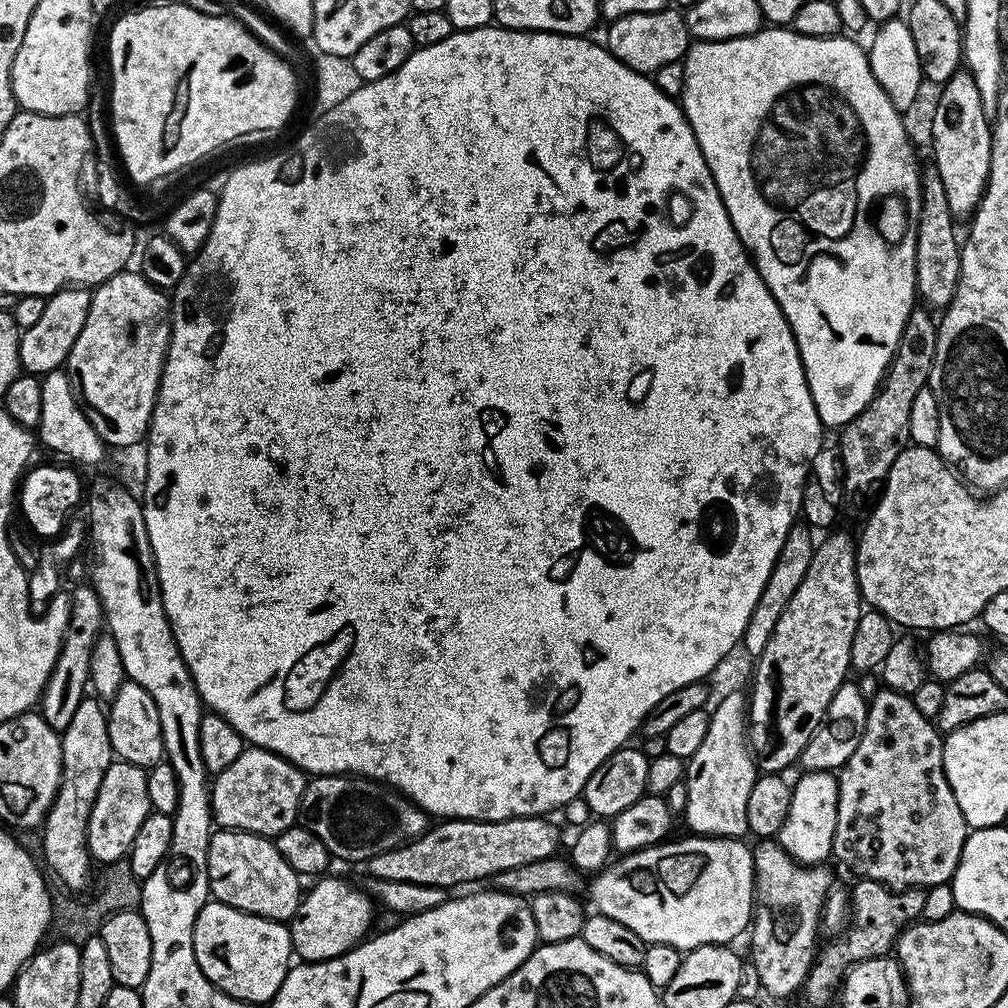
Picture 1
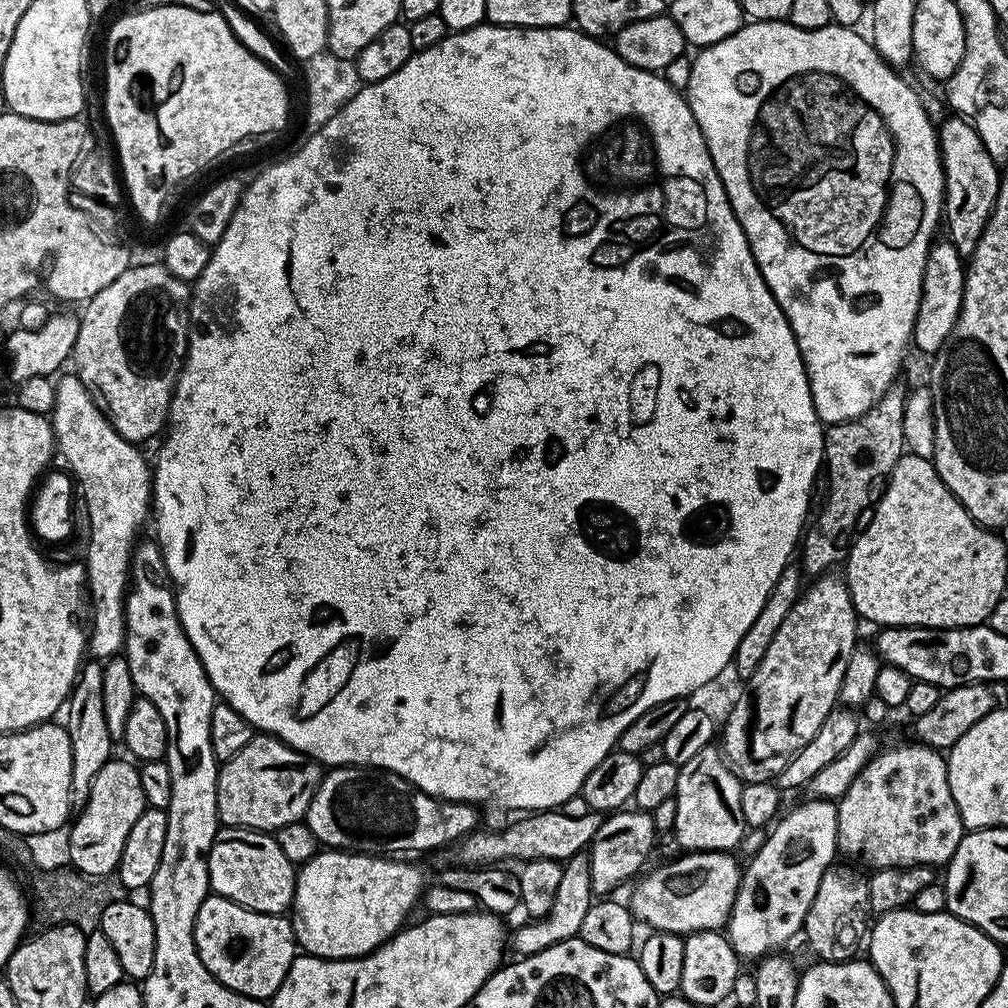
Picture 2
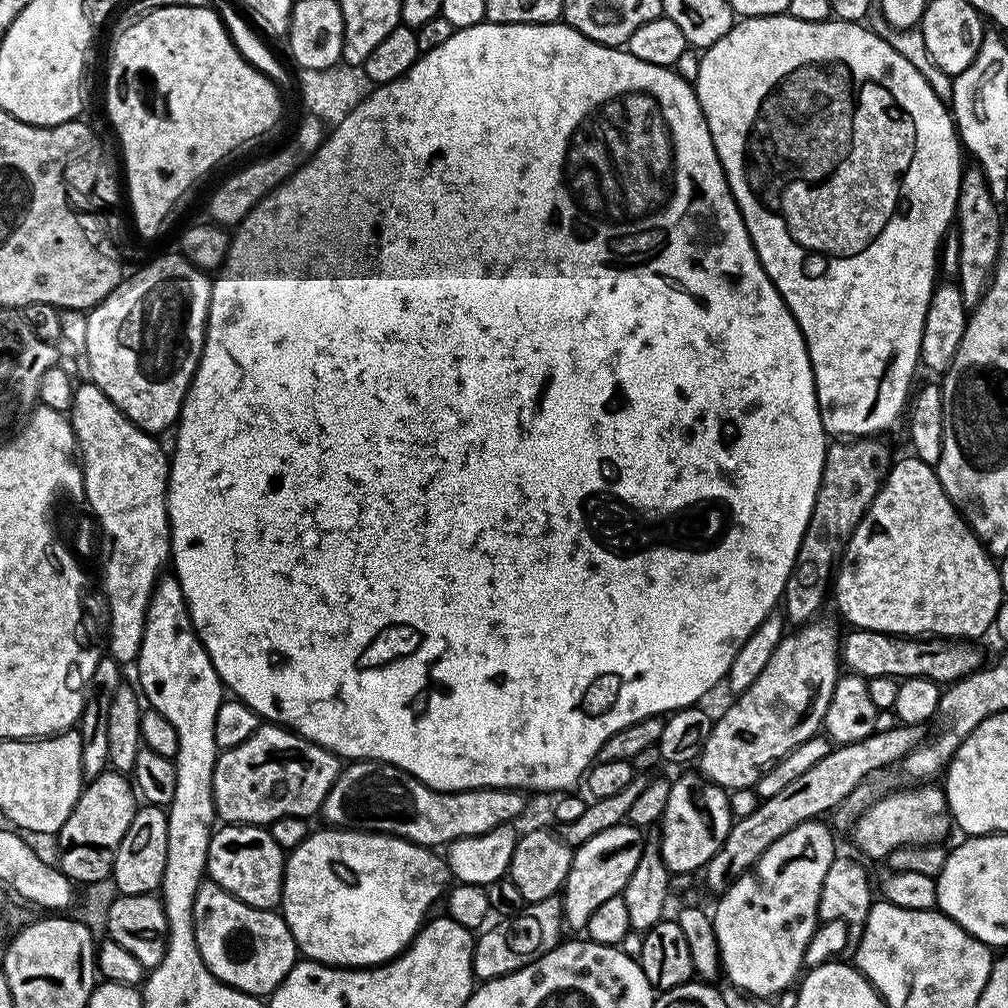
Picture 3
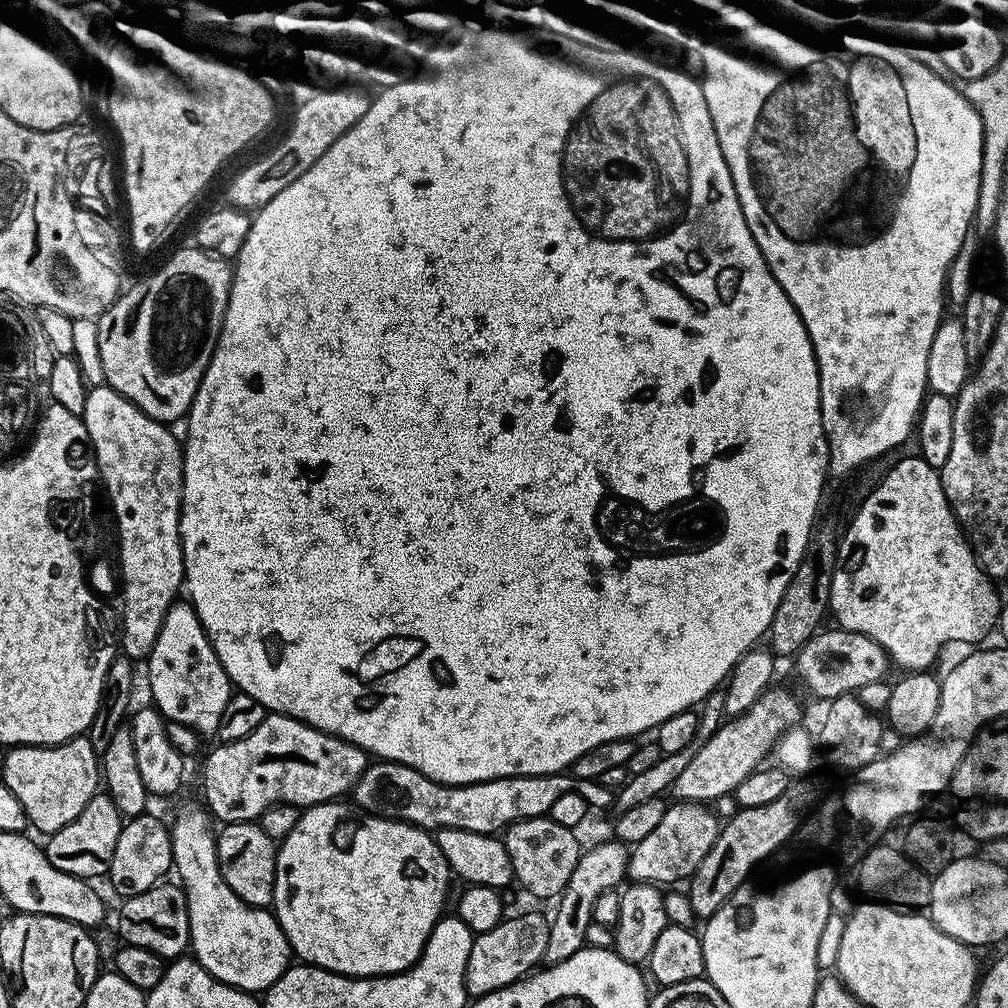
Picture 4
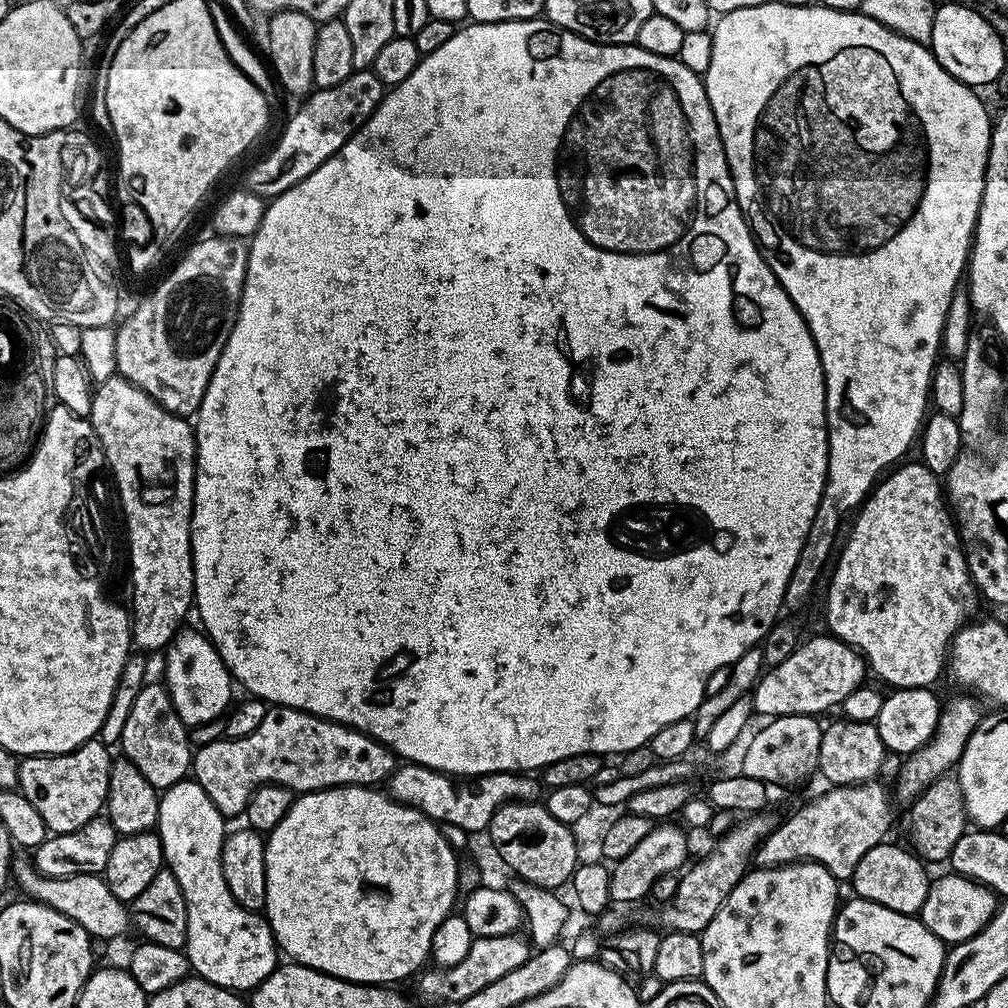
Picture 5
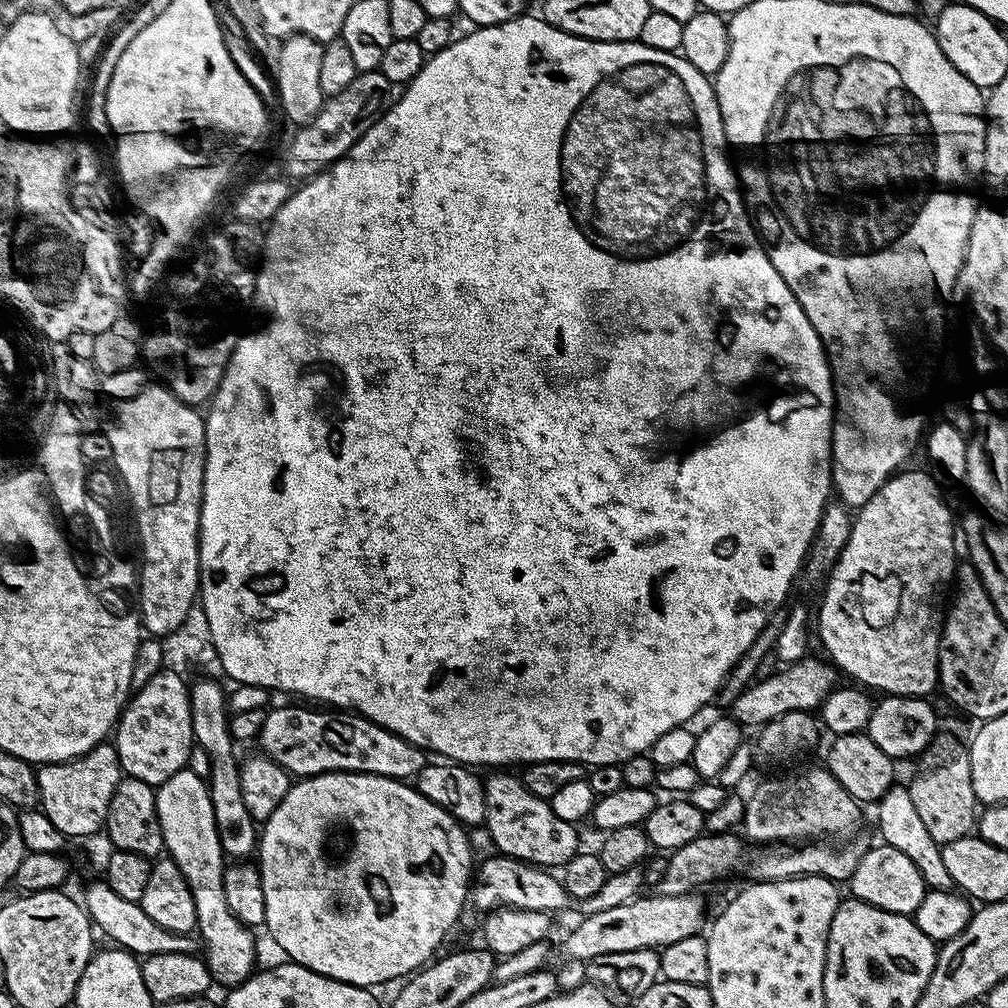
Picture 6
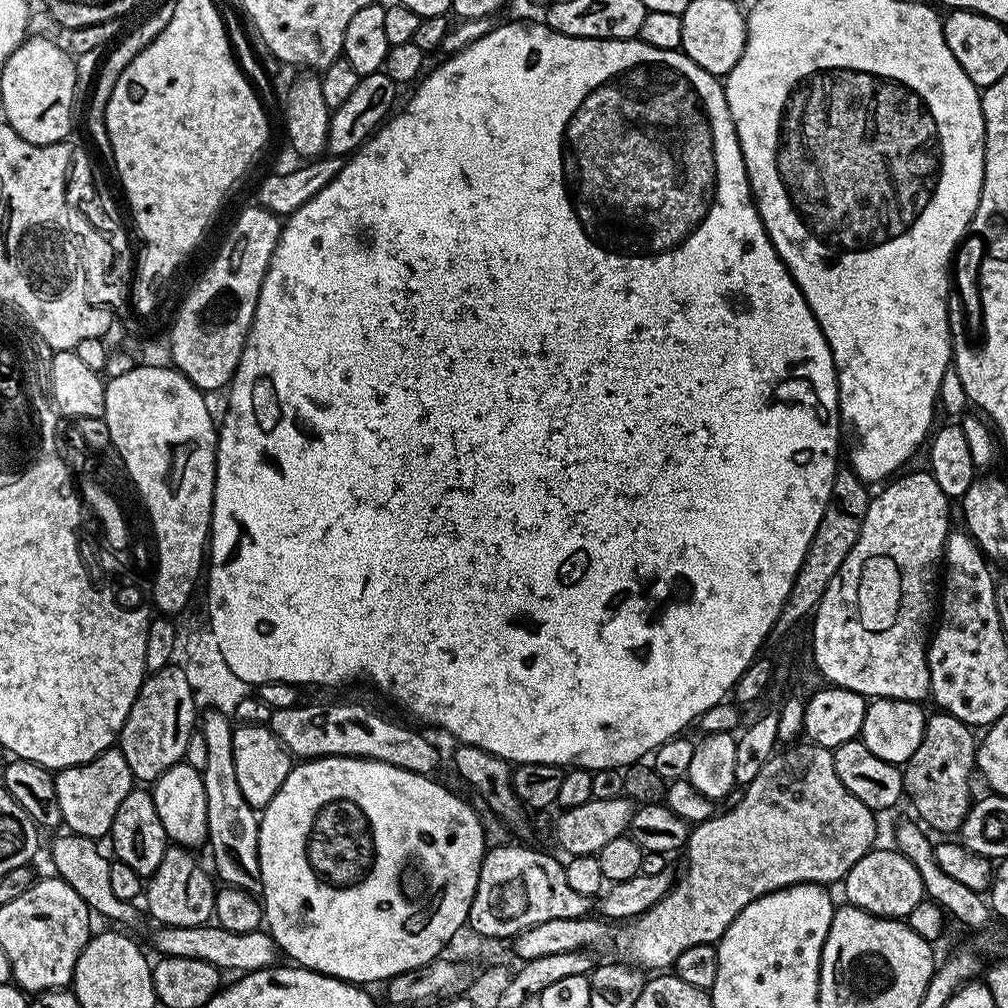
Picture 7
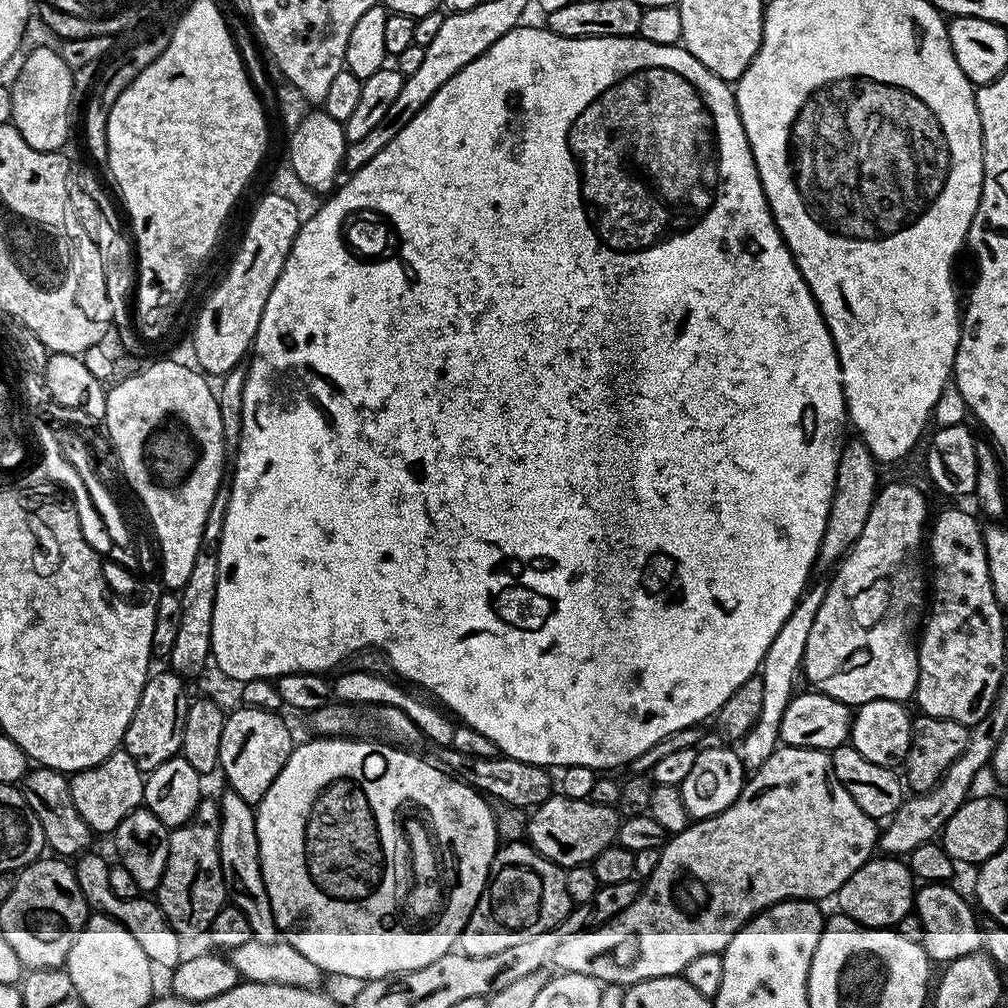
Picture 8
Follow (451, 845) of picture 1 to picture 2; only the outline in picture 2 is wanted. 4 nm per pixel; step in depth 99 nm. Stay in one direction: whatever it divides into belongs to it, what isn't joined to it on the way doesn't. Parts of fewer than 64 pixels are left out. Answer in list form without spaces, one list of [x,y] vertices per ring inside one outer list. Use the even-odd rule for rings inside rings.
[[[549,810],[547,812],[533,812],[527,818],[520,818],[520,821],[517,824],[512,824],[509,828],[504,828],[501,832],[483,832],[483,830],[477,830],[472,833],[471,836],[465,836],[463,840],[459,841],[458,849],[460,848],[460,856],[465,865],[468,866],[492,866],[497,862],[504,862],[500,860],[516,860],[515,862],[523,862],[525,860],[558,860],[565,861],[569,860],[572,856],[581,855],[591,845],[592,839],[594,838],[594,834],[598,834],[598,830],[602,826],[602,822],[605,817],[601,815],[599,812],[593,812],[589,810],[586,814],[582,814],[582,818],[570,818],[570,814],[566,814],[563,810]]]

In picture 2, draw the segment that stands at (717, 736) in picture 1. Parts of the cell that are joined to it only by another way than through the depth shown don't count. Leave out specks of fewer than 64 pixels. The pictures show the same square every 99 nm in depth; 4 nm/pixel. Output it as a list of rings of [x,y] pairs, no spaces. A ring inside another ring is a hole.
[[[703,747],[690,762],[679,765],[675,799],[677,804],[674,837],[685,853],[722,852],[738,848],[747,836],[748,827],[742,814],[743,783],[724,759],[719,747]]]

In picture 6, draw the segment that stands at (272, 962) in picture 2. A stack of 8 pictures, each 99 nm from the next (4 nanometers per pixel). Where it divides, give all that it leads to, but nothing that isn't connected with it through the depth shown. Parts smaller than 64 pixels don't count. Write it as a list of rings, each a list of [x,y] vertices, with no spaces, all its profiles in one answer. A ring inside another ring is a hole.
[[[184,767],[156,788],[156,809],[167,855],[176,863],[178,870],[182,870],[194,894],[195,931],[202,941],[203,948],[205,944],[202,956],[208,969],[212,971],[213,981],[217,985],[241,984],[257,967],[256,940],[252,937],[253,929],[234,918],[234,914],[230,914],[230,906],[226,906],[226,857],[214,822],[214,806],[205,777]]]

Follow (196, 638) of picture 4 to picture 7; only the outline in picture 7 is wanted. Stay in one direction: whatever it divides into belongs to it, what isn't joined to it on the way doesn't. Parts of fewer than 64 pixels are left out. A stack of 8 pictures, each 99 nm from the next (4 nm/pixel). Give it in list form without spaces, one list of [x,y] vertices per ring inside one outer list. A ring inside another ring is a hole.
[[[205,711],[198,720],[198,735],[206,742],[206,766],[202,770],[206,786],[206,818],[208,819],[207,847],[212,847],[212,864],[216,867],[215,875],[220,875],[219,883],[229,888],[241,888],[243,892],[253,894],[261,891],[260,887],[260,816],[257,809],[242,798],[242,790],[238,787],[238,778],[234,774],[234,738],[232,737],[233,721],[229,713]]]

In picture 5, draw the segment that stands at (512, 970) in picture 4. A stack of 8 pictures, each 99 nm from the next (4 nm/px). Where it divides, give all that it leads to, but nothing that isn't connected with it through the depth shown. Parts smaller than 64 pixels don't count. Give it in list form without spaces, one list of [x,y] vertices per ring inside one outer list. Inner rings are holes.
[[[511,932],[498,938],[475,937],[470,951],[466,954],[466,958],[462,958],[462,962],[449,964],[443,970],[436,970],[440,972],[424,970],[419,973],[420,996],[424,1000],[445,1000],[452,1006],[459,1006],[463,1000],[470,998],[470,994],[478,994],[478,990],[490,986],[490,982],[510,974],[510,970],[518,970],[522,962],[531,958],[533,951],[529,937],[524,934]]]

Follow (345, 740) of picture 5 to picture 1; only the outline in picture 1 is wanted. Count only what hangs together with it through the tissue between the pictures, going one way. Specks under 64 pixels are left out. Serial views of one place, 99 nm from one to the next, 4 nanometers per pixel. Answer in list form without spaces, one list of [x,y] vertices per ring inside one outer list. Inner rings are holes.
[[[245,747],[244,752],[238,754],[226,770],[215,773],[211,781],[213,821],[224,830],[253,832],[255,836],[275,838],[297,823],[305,783],[305,773],[276,752]]]

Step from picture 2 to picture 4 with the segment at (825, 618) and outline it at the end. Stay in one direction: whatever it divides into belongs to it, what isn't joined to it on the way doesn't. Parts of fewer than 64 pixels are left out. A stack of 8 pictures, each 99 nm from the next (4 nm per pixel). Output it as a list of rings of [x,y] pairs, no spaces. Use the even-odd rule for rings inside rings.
[[[769,687],[768,691],[740,716],[725,719],[710,742],[694,754],[694,759],[674,781],[671,795],[680,802],[713,802],[719,796],[735,793],[738,782],[756,771],[773,755],[780,737],[797,727],[800,720],[800,700],[788,688]]]

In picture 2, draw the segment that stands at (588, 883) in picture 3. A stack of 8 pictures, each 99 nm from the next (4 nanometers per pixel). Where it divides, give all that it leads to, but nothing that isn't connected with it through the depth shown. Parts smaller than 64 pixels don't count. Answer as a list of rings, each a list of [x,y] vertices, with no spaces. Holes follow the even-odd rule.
[[[617,810],[602,822],[598,834],[594,834],[586,855],[590,862],[590,882],[596,894],[612,894],[619,884],[624,884],[644,863],[656,844],[658,833],[652,821],[651,811]]]

